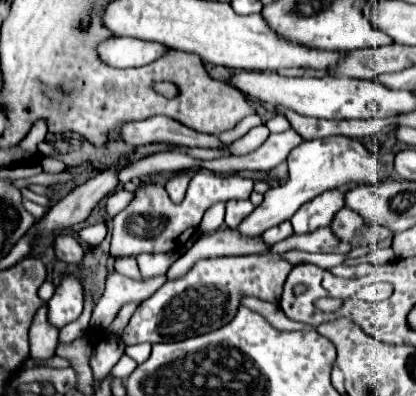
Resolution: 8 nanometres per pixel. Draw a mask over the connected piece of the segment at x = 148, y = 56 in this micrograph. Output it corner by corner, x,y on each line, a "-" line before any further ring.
112,37
100,45
100,57
112,67
142,67
164,53
164,45
134,37

